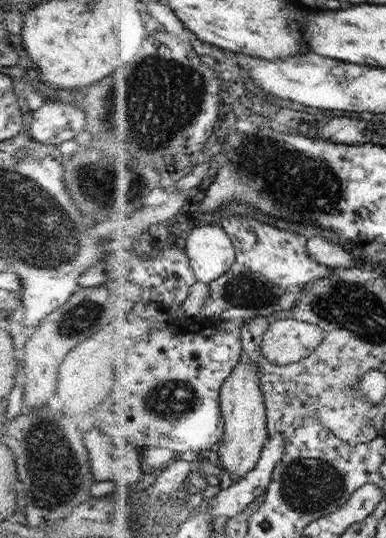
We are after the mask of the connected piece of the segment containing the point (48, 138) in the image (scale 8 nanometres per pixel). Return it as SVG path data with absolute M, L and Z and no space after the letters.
M46 103L33 112L30 134L44 145L59 146L70 139L80 140L82 111L72 105Z

